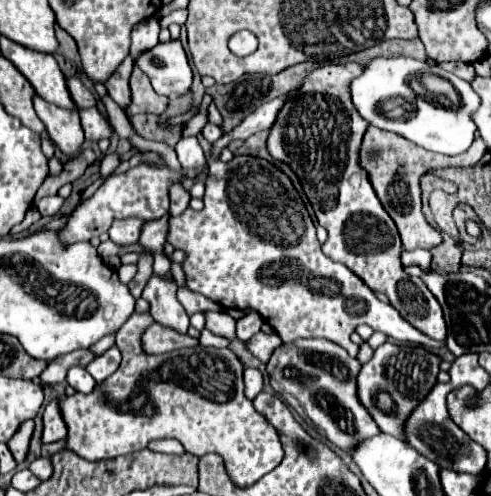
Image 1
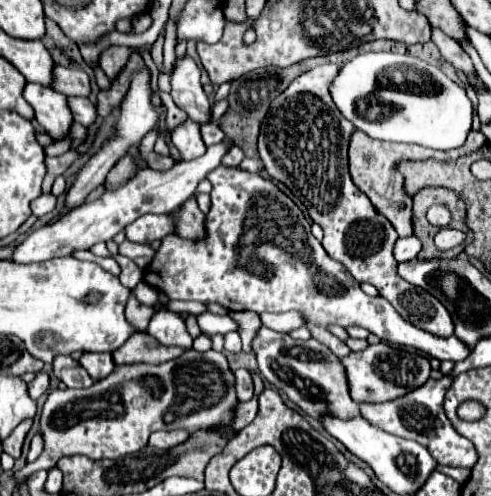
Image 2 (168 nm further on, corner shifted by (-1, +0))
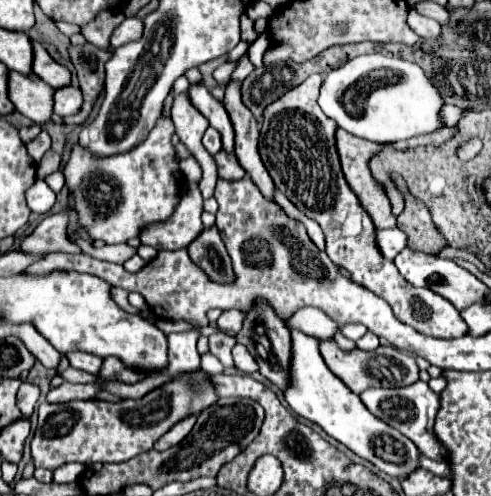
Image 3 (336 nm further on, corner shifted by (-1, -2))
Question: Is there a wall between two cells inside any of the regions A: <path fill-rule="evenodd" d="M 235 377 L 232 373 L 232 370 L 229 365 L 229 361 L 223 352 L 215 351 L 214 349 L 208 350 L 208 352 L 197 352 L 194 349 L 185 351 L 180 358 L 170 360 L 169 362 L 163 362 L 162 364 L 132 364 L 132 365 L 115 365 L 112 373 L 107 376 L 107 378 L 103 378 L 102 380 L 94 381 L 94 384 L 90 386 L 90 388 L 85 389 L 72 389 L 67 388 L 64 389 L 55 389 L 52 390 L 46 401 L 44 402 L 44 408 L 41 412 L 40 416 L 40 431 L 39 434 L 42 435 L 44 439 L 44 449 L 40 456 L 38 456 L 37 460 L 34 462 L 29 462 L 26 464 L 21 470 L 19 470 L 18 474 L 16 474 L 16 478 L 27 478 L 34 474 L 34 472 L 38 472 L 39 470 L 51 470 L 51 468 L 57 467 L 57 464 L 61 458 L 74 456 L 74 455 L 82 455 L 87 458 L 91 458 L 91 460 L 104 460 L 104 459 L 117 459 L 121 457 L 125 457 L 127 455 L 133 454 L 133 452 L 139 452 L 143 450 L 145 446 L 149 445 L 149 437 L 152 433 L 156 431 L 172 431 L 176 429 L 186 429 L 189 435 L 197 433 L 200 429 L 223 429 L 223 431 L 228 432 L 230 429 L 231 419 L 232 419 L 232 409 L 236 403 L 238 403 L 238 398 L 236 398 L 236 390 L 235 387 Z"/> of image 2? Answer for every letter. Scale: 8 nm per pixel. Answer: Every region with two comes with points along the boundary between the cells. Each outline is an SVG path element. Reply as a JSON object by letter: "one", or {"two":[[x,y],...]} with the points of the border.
{"A":"one"}

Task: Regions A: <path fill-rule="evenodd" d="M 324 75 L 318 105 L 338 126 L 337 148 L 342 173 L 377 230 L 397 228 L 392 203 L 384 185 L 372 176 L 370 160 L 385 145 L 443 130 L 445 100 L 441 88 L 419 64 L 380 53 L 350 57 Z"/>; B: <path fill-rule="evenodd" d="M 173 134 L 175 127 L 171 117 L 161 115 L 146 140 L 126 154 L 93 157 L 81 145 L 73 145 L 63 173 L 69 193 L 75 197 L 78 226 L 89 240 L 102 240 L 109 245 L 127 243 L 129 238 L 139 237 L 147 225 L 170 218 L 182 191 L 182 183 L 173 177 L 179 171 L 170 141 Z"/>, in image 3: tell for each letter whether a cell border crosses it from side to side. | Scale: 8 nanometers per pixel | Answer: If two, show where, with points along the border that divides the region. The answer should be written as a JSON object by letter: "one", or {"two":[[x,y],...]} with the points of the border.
{"A":{"two":[[338,128],[343,128],[354,135],[384,145]]},"B":"one"}

